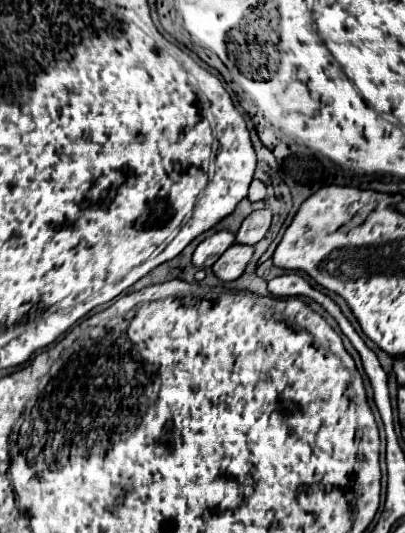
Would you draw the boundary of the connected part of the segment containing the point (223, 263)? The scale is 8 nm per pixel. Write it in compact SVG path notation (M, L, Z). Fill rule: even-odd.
M232 245L232 249L228 249L228 253L222 253L222 257L212 267L214 275L222 281L236 281L244 273L248 261L252 259L252 253L254 247L250 245Z

